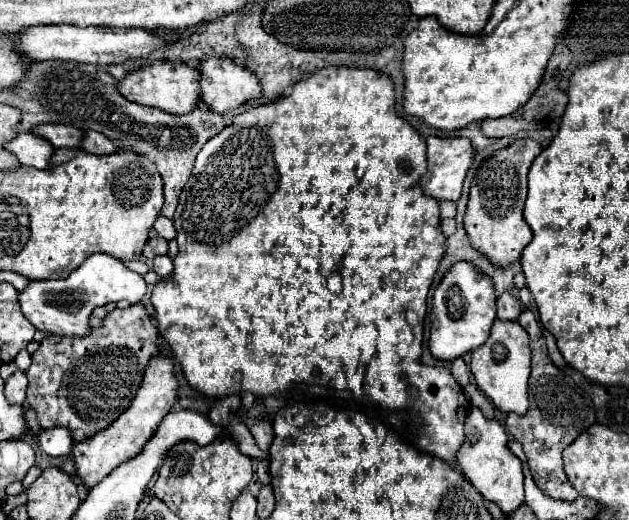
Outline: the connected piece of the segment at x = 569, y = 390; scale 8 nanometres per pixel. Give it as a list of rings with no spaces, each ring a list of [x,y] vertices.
[[[522,311],[522,317],[518,317],[518,323],[528,331],[530,335],[530,349],[532,349],[532,373],[530,373],[530,409],[524,417],[508,415],[506,427],[512,439],[516,439],[526,455],[528,469],[542,493],[546,493],[552,499],[558,501],[574,501],[578,493],[570,485],[564,467],[562,467],[562,451],[568,447],[582,431],[586,431],[590,425],[594,425],[594,405],[588,399],[588,395],[574,385],[570,377],[566,377],[562,371],[554,367],[554,363],[548,357],[546,339],[542,335],[540,323],[532,315],[532,311]]]

